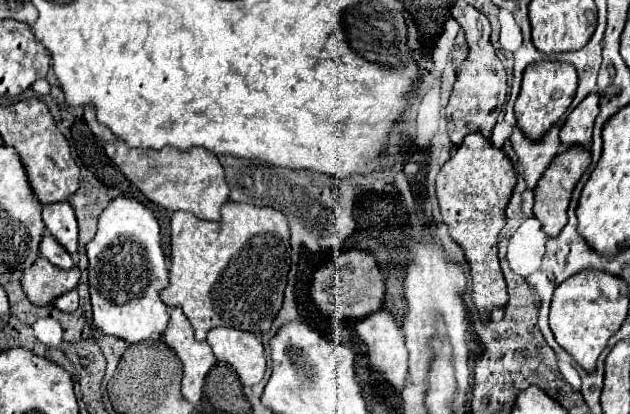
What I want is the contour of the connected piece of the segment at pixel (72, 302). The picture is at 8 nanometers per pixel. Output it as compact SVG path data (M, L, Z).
M71 290L63 296L59 296L55 302L53 302L59 310L63 312L75 312L77 310L77 304L79 304L79 296L77 296L77 290Z

